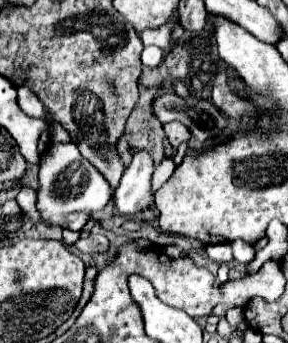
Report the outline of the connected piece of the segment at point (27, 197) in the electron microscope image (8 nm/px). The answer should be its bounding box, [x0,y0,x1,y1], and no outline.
[17,187,41,223]

